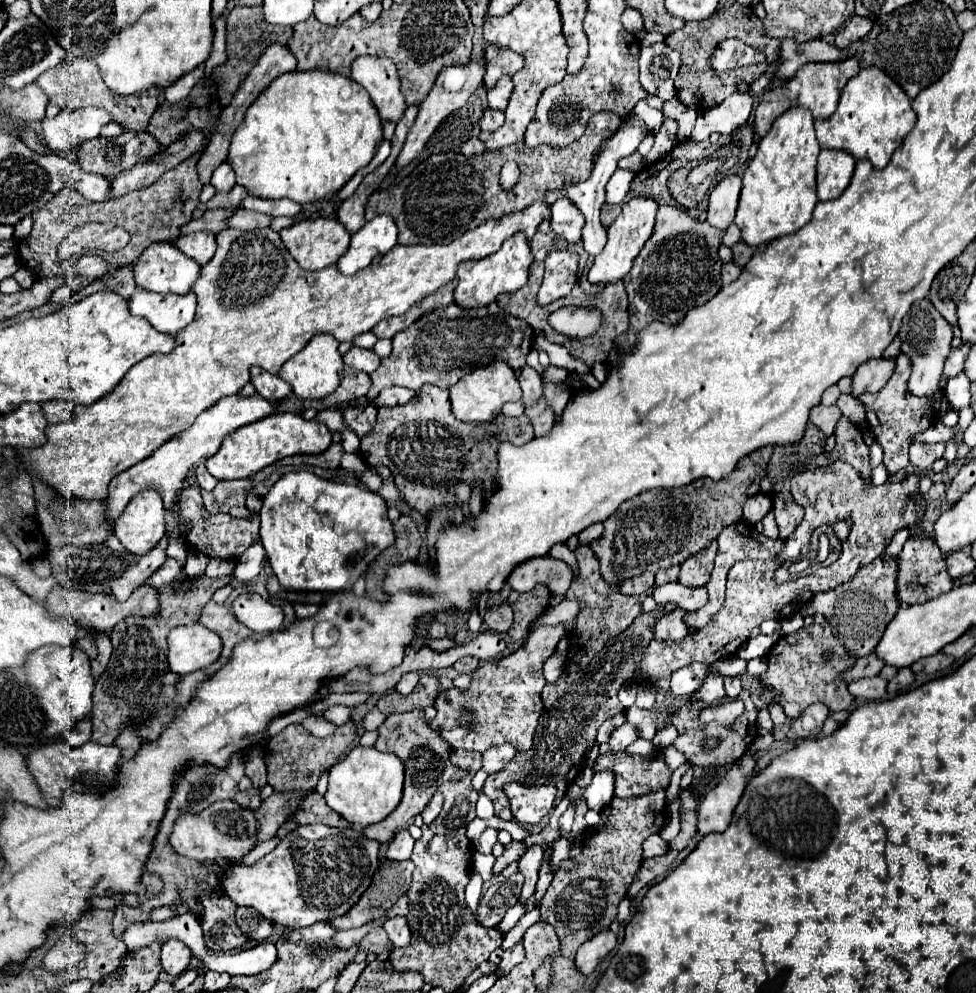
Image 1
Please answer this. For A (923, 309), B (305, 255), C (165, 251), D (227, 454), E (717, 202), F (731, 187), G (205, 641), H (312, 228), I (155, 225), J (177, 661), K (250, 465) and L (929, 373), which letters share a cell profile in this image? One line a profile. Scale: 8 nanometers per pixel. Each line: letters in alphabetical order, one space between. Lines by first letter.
A L
B H
C
D K
E F
G J
I

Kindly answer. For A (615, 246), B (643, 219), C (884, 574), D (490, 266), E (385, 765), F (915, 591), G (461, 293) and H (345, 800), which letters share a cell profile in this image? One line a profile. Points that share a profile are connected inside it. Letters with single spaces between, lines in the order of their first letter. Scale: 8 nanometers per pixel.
A B
C
D G
E H
F

